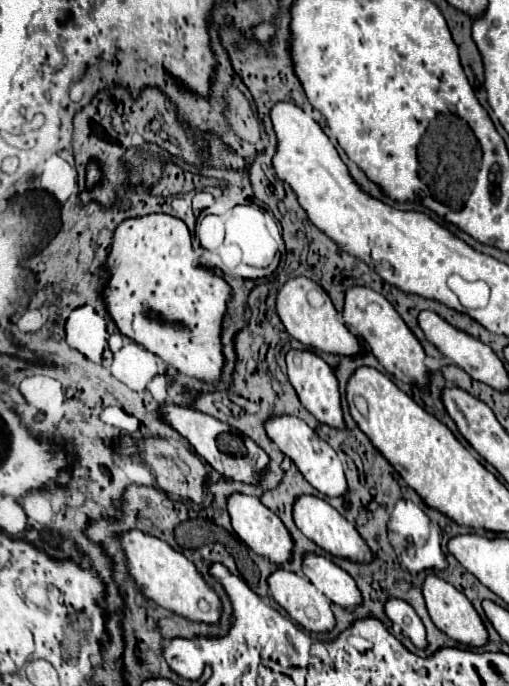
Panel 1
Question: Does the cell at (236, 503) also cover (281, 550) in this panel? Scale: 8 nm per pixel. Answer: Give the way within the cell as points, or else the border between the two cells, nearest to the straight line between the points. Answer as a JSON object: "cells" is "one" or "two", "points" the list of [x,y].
{"cells":"one","points":[[278,542]]}

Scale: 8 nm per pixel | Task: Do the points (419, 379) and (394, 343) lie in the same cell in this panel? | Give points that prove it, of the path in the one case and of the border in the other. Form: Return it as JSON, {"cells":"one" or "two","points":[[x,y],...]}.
{"cells":"one","points":[[408,358]]}

